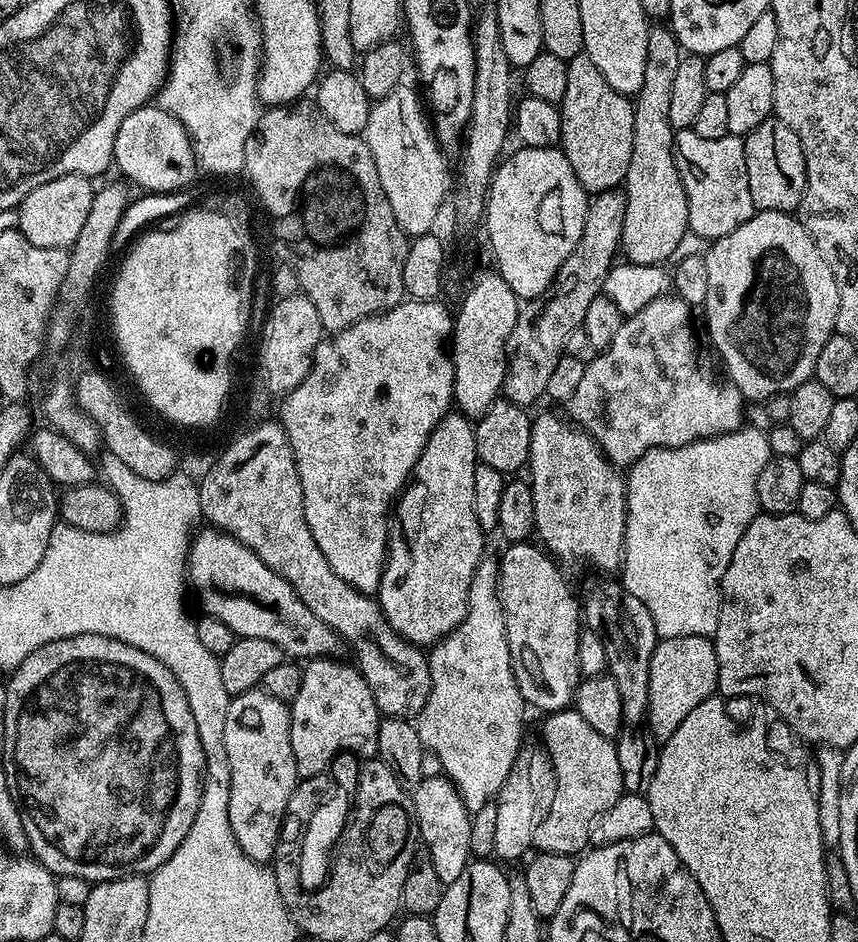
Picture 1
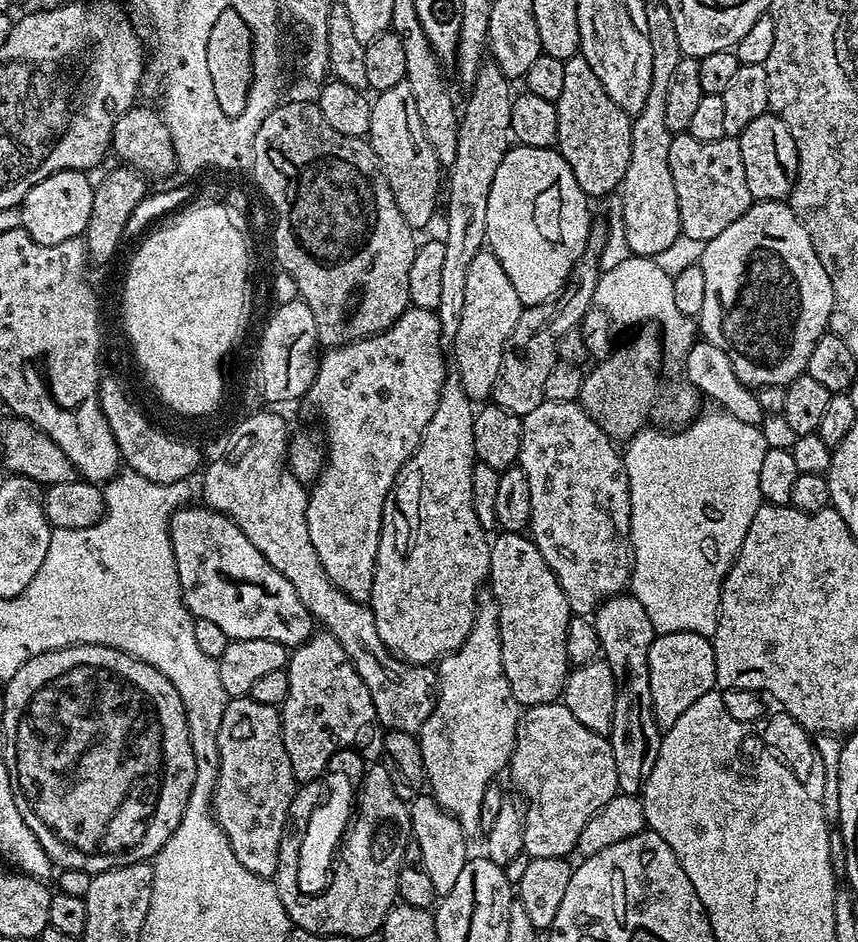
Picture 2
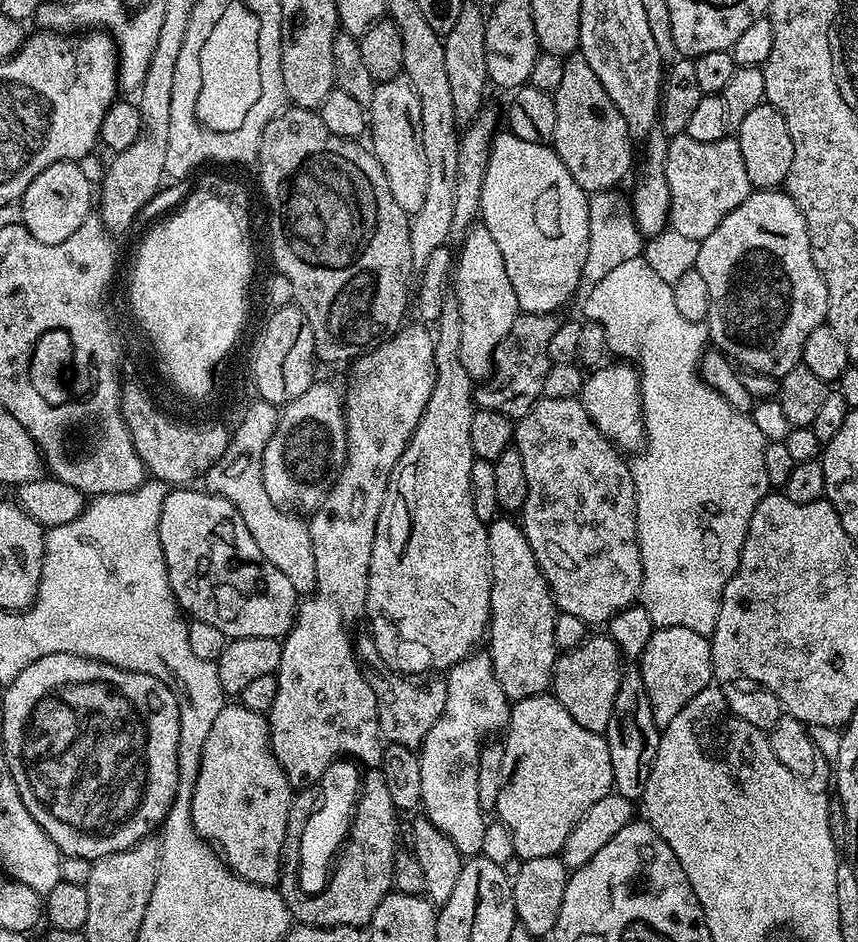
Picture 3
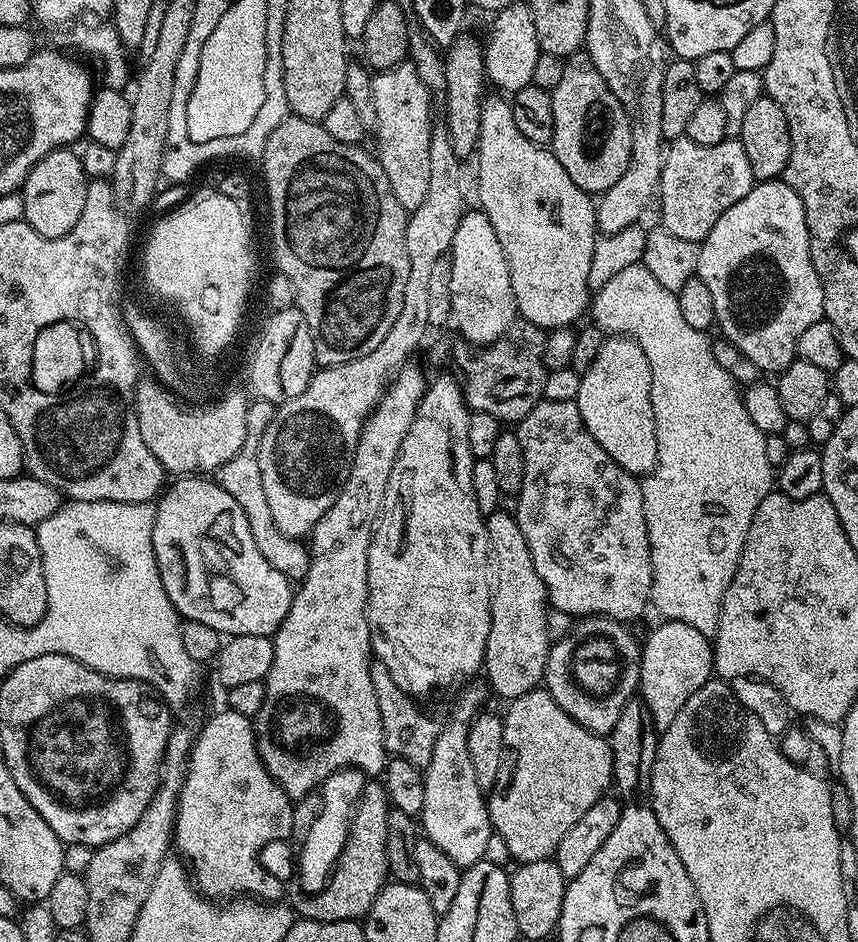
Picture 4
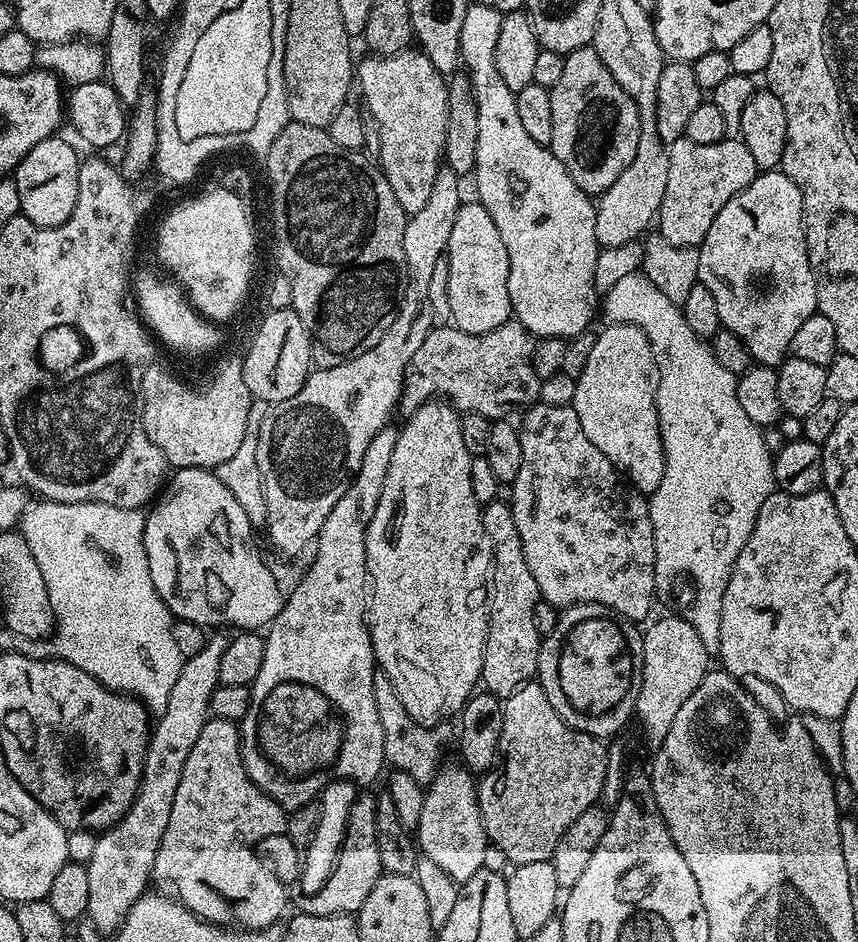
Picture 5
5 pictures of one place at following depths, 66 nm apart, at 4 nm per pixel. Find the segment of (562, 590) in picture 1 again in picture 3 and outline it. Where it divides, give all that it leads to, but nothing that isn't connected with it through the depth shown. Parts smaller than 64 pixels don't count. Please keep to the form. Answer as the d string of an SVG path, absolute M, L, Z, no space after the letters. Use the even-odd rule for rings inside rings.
M497 518L487 525L488 555L492 558L492 615L486 633L486 651L492 660L498 686L502 686L509 701L515 702L531 696L543 696L549 691L558 655L554 642L558 609L556 599L548 588L548 580L524 536L523 527L512 520L515 519Z

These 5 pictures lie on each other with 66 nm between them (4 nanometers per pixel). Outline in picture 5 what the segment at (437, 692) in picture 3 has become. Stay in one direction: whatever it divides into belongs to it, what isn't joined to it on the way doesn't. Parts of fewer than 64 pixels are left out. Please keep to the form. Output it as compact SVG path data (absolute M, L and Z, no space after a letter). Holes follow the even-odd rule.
M377 671L374 678L374 702L378 706L378 722L382 722L384 731L384 758L398 772L410 774L419 784L427 785L436 777L436 769L441 767L444 756L444 736L436 726L419 724L406 714L402 698L394 690L392 680L382 671Z

